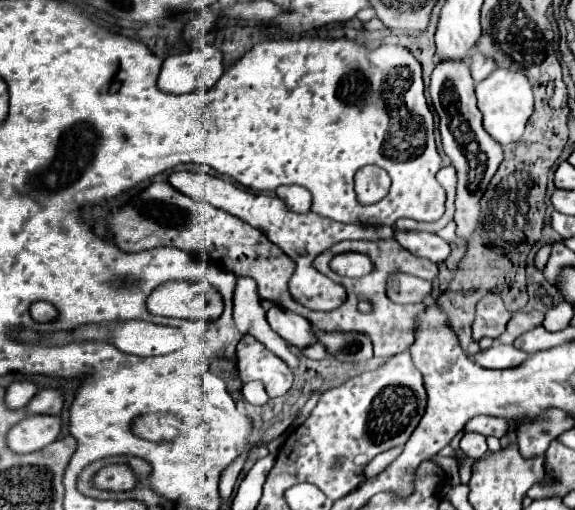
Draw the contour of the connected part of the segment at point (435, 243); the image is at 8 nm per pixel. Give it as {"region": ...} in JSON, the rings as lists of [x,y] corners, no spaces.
{"region":[[[394,229],[394,239],[408,249],[414,255],[426,257],[434,263],[446,261],[450,253],[450,245],[438,237],[436,233],[426,233],[426,231],[398,231]]]}

